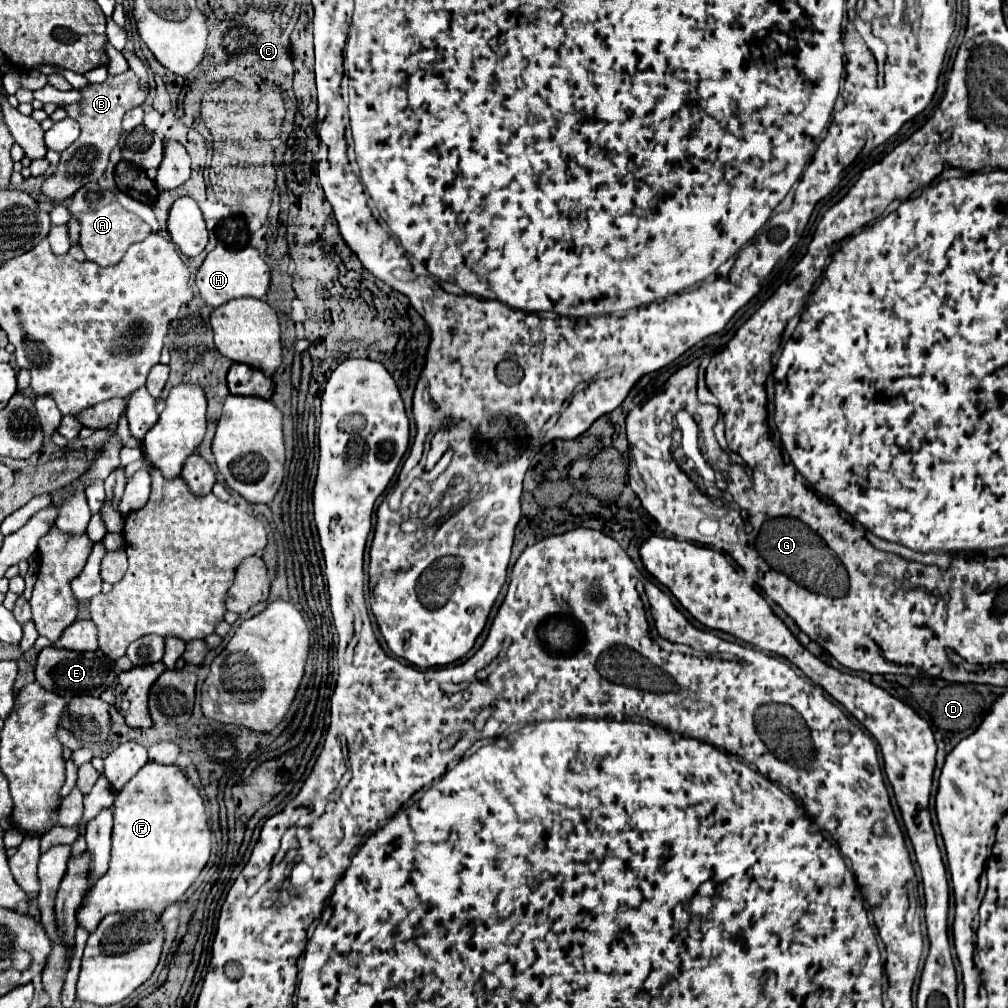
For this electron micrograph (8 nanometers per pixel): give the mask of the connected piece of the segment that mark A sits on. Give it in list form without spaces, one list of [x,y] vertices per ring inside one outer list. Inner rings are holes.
[[[91,182],[89,186],[83,186],[81,190],[77,190],[69,212],[75,214],[77,220],[81,222],[79,244],[83,248],[87,260],[91,260],[99,266],[111,266],[111,264],[119,262],[121,256],[125,254],[125,250],[133,242],[141,242],[151,234],[151,226],[145,220],[141,220],[137,214],[125,210],[119,204],[117,196],[111,190],[101,188],[97,182]]]

